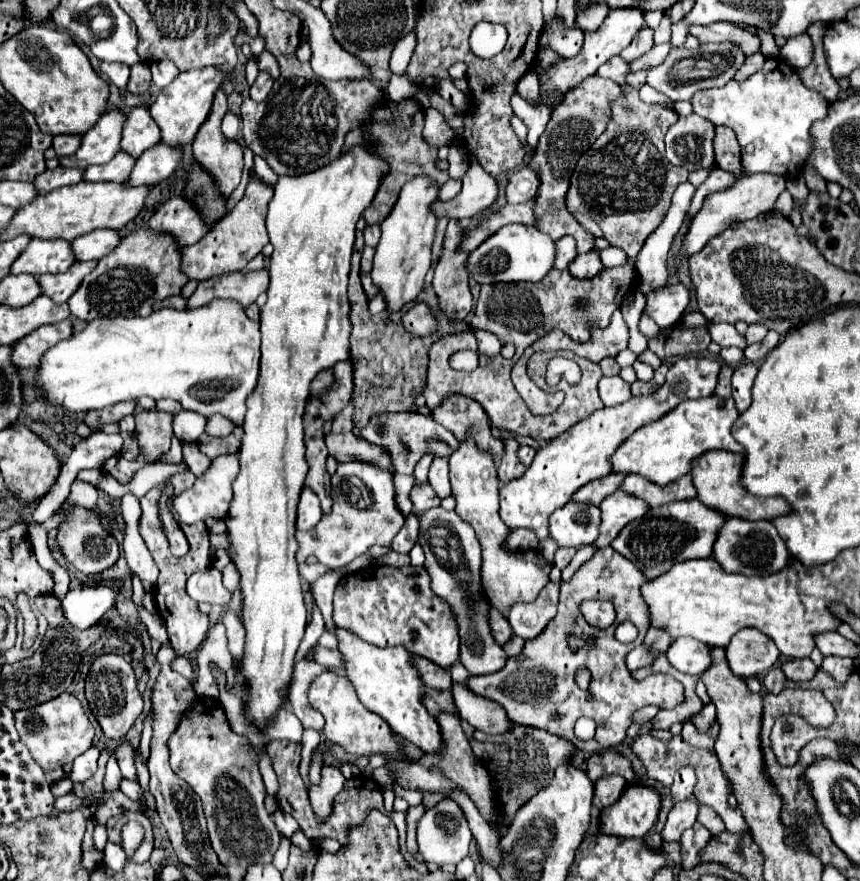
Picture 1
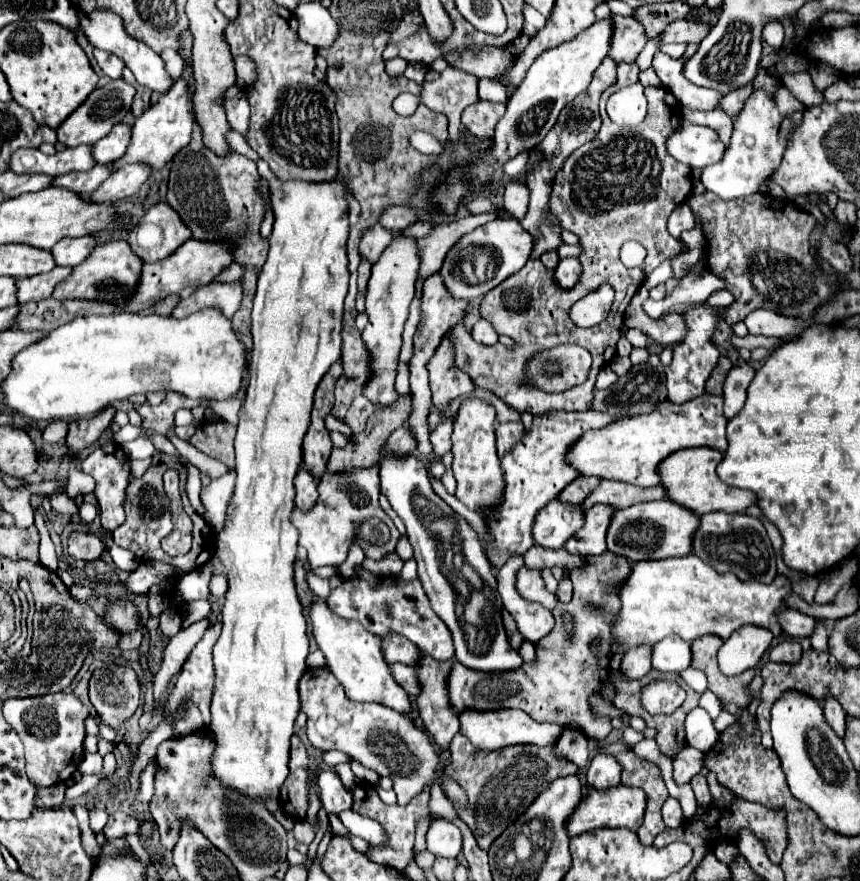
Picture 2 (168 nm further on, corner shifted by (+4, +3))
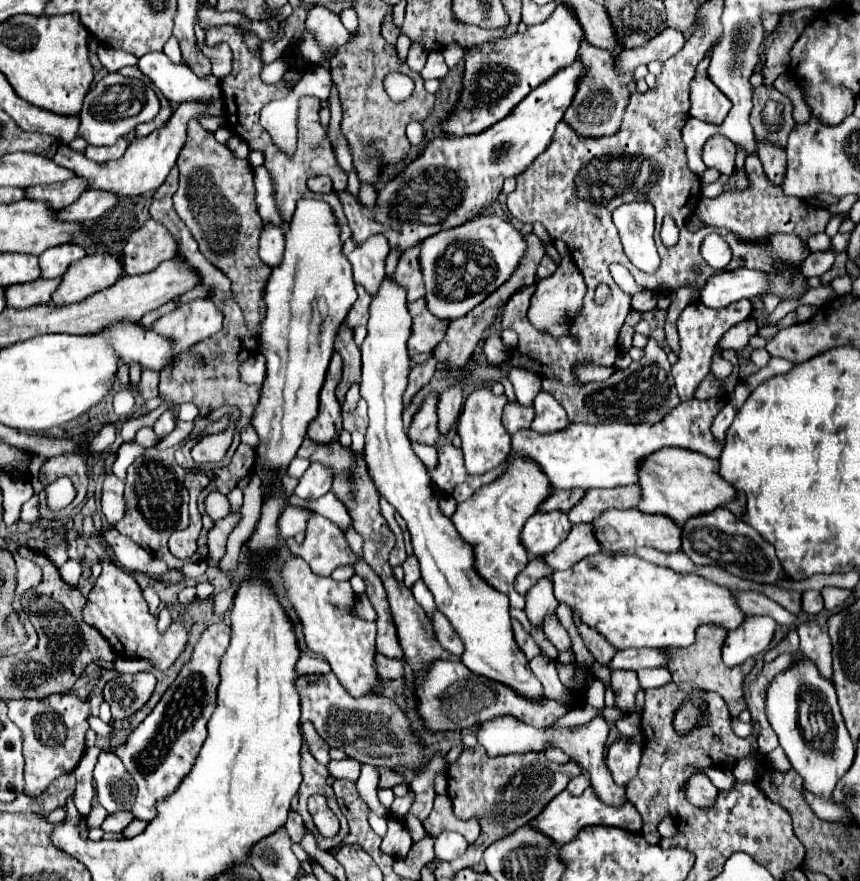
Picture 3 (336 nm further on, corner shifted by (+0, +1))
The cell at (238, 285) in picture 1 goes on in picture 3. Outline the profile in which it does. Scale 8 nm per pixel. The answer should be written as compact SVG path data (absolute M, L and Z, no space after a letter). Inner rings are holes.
M199 298L179 304L173 312L161 316L151 328L163 336L171 336L177 342L175 350L181 352L219 332L221 324L223 312L215 302L211 302L211 298Z

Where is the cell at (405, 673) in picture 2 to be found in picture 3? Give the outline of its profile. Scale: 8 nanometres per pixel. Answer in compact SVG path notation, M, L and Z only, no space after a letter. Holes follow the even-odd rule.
M377 654L375 660L377 660L379 676L383 676L387 680L401 680L403 678L403 662L401 660L393 660L383 654Z

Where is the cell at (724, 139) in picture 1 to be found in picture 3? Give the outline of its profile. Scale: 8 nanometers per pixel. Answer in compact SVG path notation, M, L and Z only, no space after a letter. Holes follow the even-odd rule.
M703 58L697 66L695 78L691 80L691 108L689 114L693 118L699 118L707 124L719 126L723 118L731 110L731 102L713 86L713 82L707 78L707 66L709 58Z

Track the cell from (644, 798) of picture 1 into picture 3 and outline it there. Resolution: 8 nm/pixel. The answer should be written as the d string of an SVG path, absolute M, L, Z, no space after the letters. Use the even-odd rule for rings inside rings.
M591 786L581 794L581 796L571 796L567 794L567 790L563 794L559 794L559 798L551 800L547 804L547 810L543 810L533 822L531 822L539 832L547 834L549 838L553 838L559 844L567 844L575 838L575 834L585 828L585 826L619 826L623 830L629 832L641 832L641 818L639 812L635 810L635 806L631 806L631 802L627 800L623 806L605 806L605 802L595 794L595 790L591 790Z

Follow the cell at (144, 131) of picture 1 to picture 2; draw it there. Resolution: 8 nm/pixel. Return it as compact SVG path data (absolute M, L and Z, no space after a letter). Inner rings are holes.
M117 124L103 140L99 140L97 144L93 144L93 158L99 164L109 164L111 160L119 160L119 156L123 156L123 152L127 150L127 140L131 138L131 126L129 124Z

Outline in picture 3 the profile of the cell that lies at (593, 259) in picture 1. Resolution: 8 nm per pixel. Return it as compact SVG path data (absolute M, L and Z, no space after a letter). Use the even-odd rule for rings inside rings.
M565 254L553 276L537 280L537 290L531 298L531 306L529 306L527 316L535 328L549 332L549 334L555 334L555 336L563 336L563 334L567 334L567 324L569 324L571 316L581 310L583 294L585 294L585 282L583 282L581 270L575 266L573 258L569 254Z

